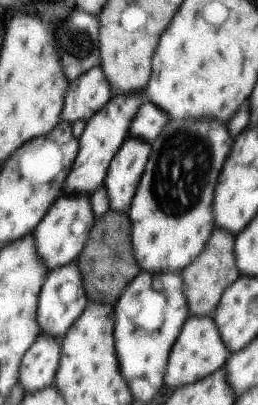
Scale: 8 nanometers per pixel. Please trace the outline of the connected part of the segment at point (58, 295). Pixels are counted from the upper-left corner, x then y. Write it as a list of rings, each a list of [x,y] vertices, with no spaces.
[[[77,259],[66,266],[50,270],[39,298],[39,323],[42,333],[48,333],[64,339],[76,320],[86,310],[90,298],[85,289],[85,282]]]

